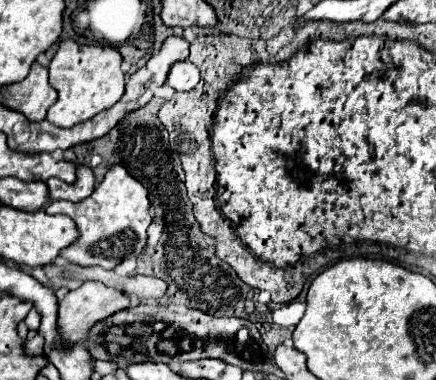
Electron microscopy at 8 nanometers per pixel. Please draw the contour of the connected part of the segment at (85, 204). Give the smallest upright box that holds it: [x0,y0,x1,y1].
[47,165,151,269]

